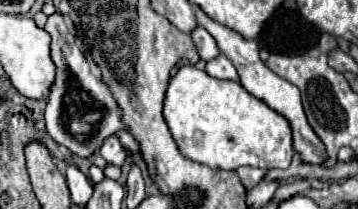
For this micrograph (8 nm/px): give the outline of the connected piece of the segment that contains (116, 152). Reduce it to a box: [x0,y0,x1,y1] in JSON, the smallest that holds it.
[101,135,125,167]

